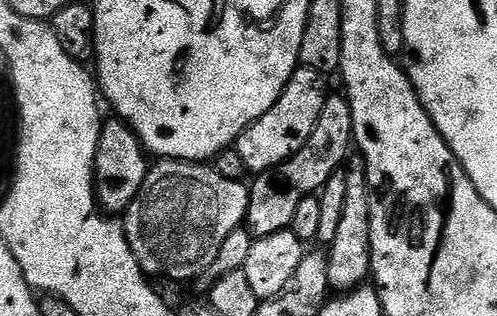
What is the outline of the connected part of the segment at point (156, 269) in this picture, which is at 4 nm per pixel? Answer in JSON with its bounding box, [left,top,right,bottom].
[124,160,249,284]

